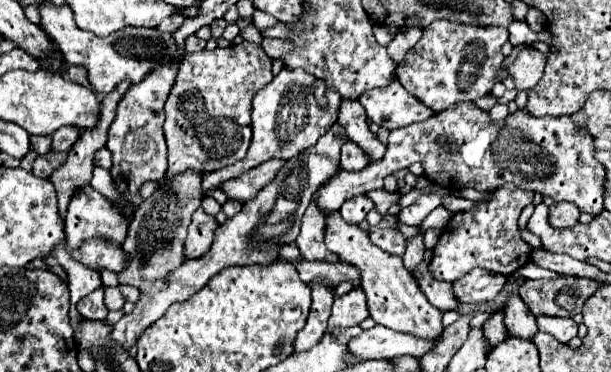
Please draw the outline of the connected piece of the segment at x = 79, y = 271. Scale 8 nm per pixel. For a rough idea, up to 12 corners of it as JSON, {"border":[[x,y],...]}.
{"border":[[64,246],[54,256],[72,280],[69,317],[75,331],[83,320],[76,302],[102,286],[100,274],[74,262]]}

